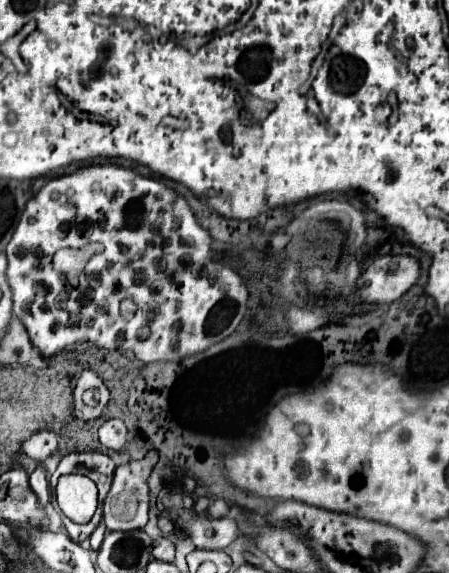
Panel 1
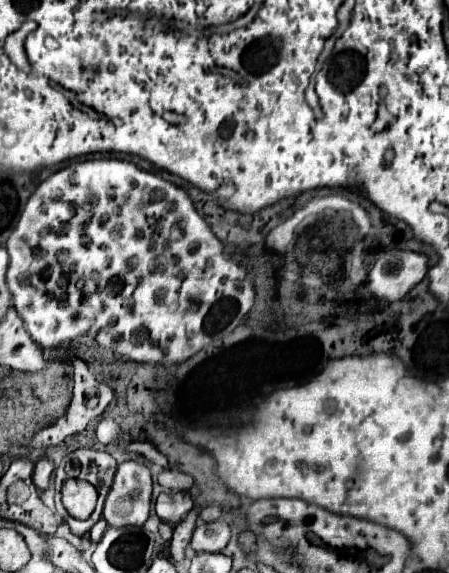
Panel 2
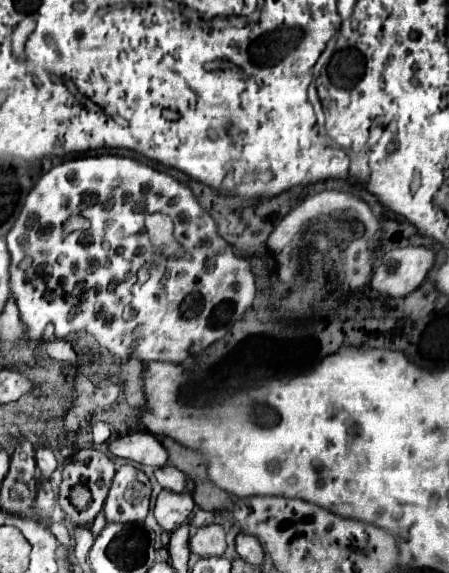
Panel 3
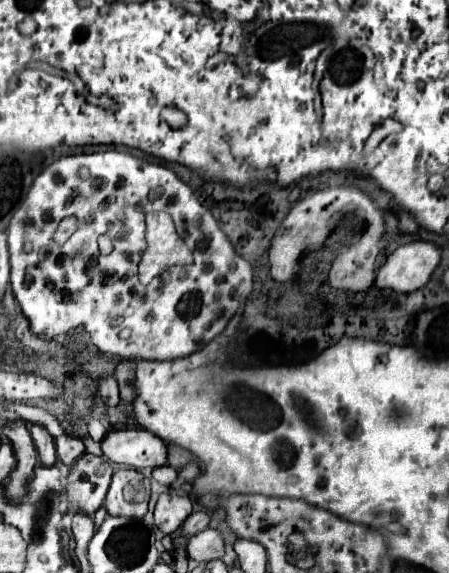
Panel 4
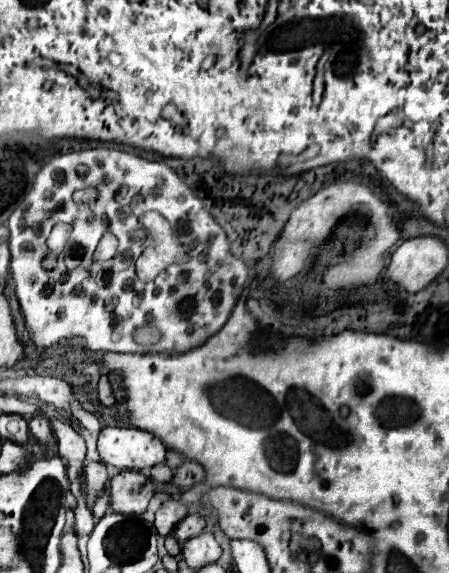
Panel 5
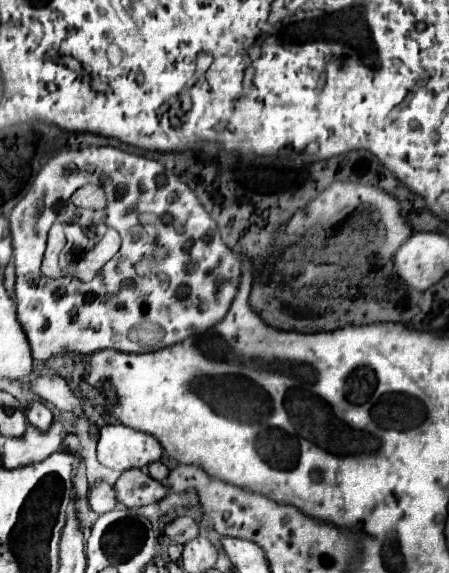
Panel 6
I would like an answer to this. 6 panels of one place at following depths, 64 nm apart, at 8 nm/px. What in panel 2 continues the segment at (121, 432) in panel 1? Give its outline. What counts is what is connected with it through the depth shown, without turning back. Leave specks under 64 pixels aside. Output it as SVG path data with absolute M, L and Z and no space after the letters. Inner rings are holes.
M102 420L96 426L96 438L100 444L116 444L118 442L118 424L112 420Z

